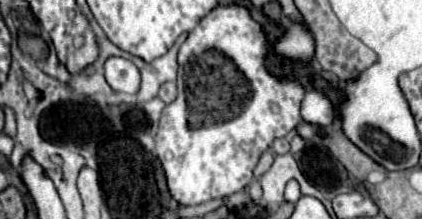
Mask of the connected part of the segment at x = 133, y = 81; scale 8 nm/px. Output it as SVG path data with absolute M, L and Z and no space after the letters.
M112 57L104 63L104 75L108 85L118 93L136 95L140 91L140 71L138 67L122 57Z

